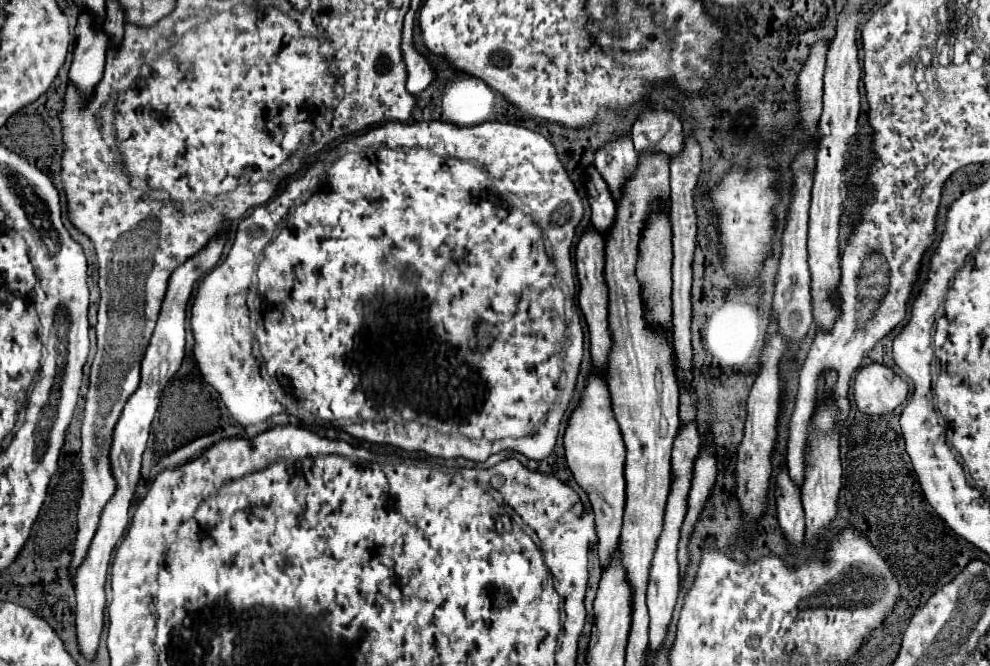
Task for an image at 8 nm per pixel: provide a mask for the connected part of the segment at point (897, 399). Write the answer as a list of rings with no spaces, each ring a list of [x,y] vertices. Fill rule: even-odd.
[[[862,366],[854,378],[854,404],[864,414],[888,414],[908,396],[908,384],[888,366]]]

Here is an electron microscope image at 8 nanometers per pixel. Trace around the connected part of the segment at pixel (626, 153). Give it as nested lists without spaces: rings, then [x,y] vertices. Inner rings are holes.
[[[630,134],[618,136],[602,144],[594,152],[594,164],[598,172],[602,174],[602,178],[606,178],[612,196],[618,194],[616,190],[618,186],[622,186],[622,178],[630,174],[630,166],[634,166],[634,158],[636,158],[636,152],[634,152]]]

